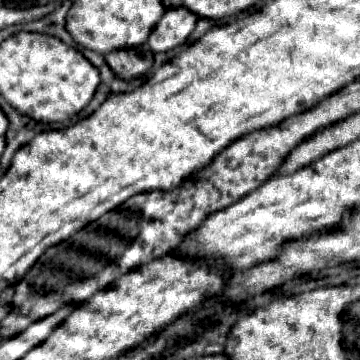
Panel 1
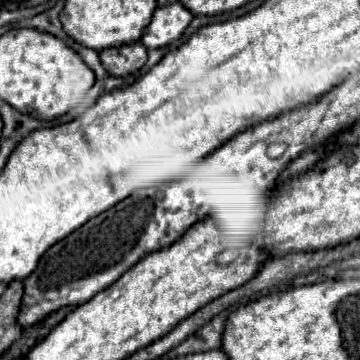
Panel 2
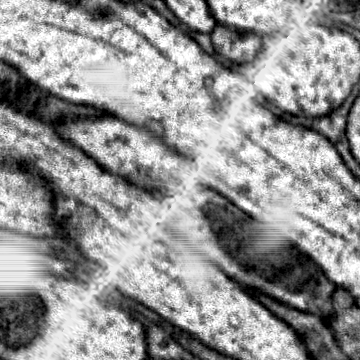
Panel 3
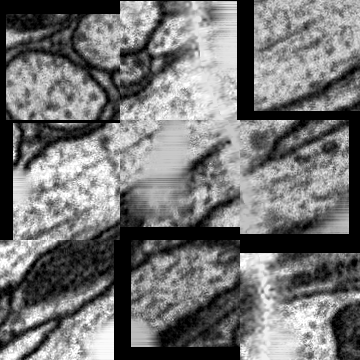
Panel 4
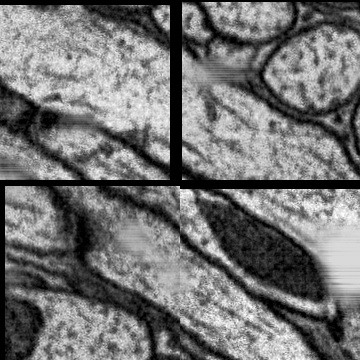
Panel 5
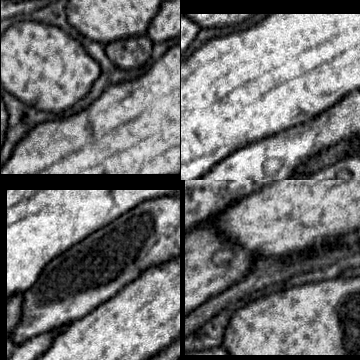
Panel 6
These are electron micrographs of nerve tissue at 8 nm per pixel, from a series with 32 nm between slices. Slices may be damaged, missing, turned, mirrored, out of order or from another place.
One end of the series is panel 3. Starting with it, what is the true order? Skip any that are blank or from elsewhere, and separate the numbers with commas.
3, 5, 2, 6, 4, 1

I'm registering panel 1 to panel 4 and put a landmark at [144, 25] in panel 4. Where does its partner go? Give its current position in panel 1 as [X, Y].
[146, 18]

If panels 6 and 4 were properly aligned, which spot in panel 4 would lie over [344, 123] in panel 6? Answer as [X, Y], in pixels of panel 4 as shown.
[355, 94]

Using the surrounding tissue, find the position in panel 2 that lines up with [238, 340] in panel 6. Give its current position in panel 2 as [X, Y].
[239, 343]

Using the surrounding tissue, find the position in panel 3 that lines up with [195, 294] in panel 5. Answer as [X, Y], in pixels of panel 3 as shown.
[190, 293]

